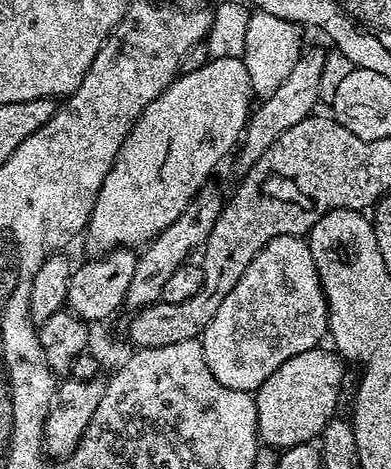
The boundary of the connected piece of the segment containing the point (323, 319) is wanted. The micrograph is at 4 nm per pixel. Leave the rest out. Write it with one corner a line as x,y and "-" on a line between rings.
282,234
253,256
245,276
225,296
217,316
209,320
201,341
209,372
225,388
254,392
285,360
316,349
328,334
327,297
323,295
311,247
300,236

